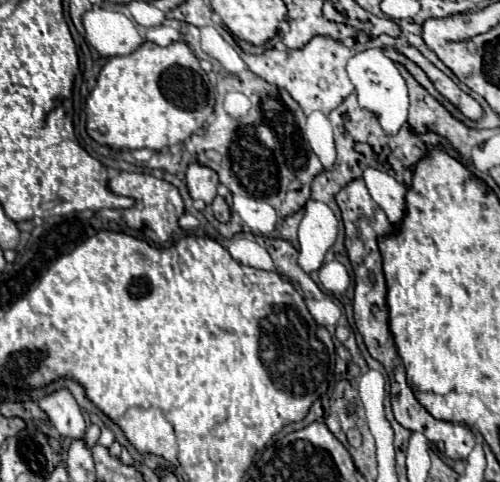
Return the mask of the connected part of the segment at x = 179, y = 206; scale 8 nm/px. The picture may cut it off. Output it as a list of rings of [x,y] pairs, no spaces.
[[[118,173],[116,177],[108,179],[108,189],[114,195],[132,197],[136,201],[134,207],[130,207],[122,213],[122,219],[126,221],[126,225],[130,229],[142,231],[150,241],[162,245],[179,228],[178,220],[180,215],[184,215],[184,203],[182,203],[178,189],[174,185],[170,185],[168,181],[156,179],[148,173]]]

